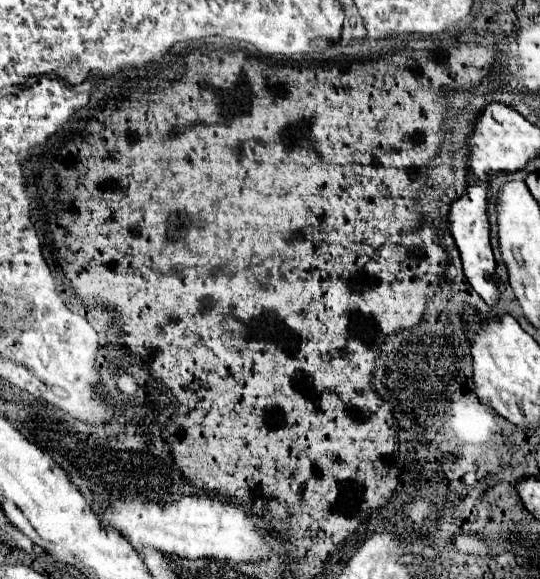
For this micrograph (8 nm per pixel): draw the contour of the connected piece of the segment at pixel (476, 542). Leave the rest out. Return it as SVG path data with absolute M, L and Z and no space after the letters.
M459 534L453 540L455 548L463 554L479 554L485 556L487 554L487 546L483 544L483 540L479 536L471 536L471 534Z

